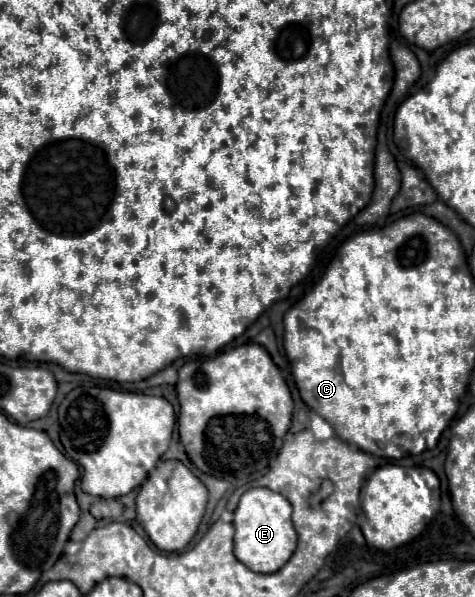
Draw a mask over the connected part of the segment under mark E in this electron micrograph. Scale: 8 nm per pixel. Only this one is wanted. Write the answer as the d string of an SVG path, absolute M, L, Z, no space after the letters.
M266 487L248 489L234 511L234 555L250 571L274 573L278 571L296 549L296 531L292 527L292 505L286 497Z

